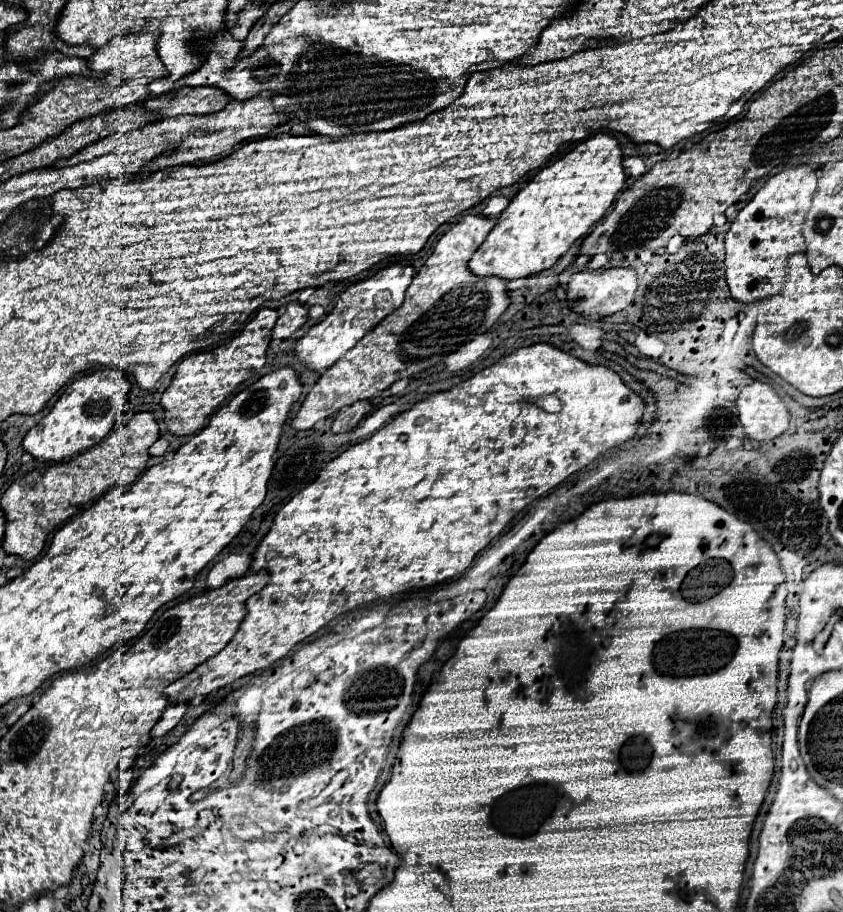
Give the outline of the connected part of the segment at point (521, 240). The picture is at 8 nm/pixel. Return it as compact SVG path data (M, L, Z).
M598 133L578 143L554 165L540 169L510 201L498 215L494 229L468 261L468 269L478 277L500 277L504 281L550 269L576 239L584 237L602 219L624 183L622 151L612 135Z

